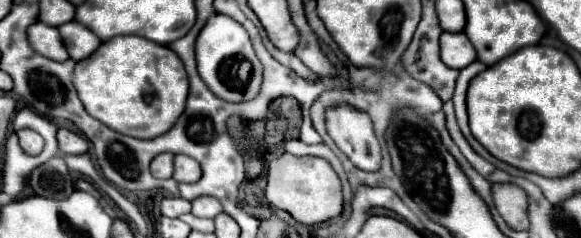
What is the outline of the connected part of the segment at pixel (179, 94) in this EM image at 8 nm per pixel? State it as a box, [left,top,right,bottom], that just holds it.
[73,35,189,139]

